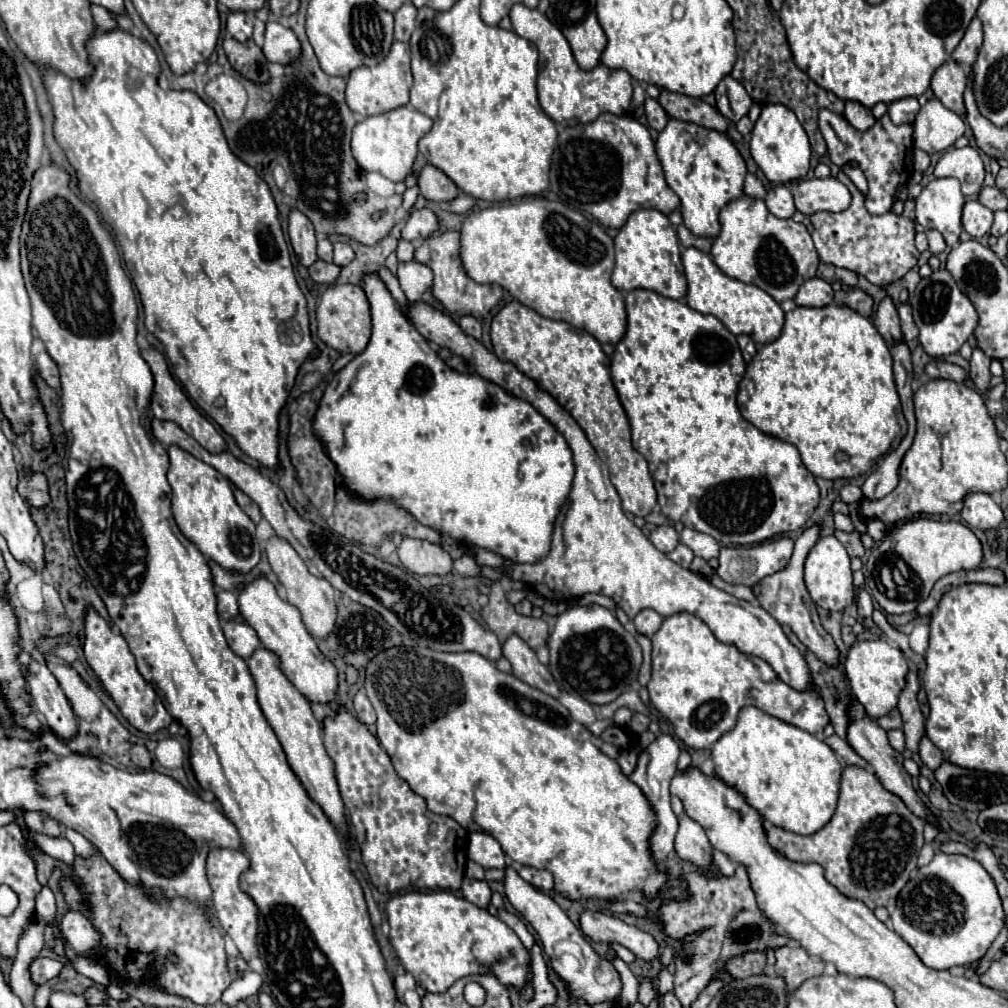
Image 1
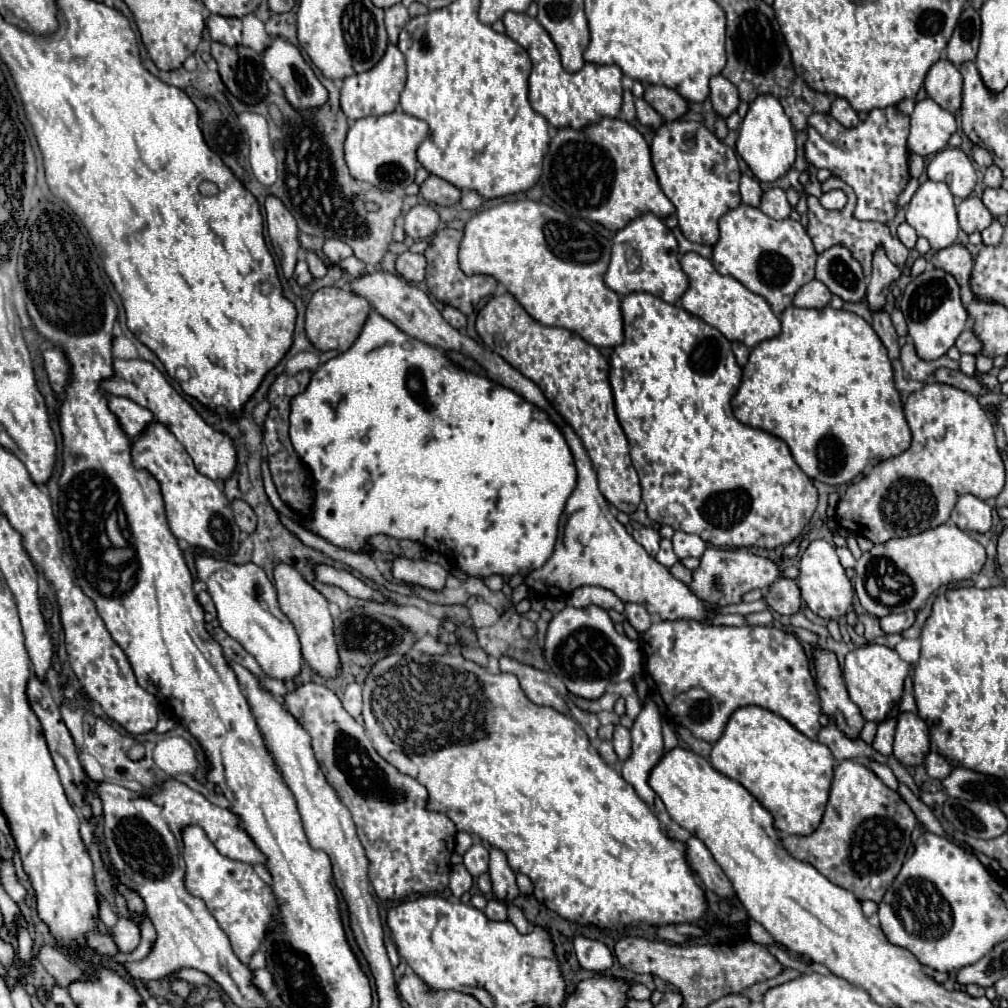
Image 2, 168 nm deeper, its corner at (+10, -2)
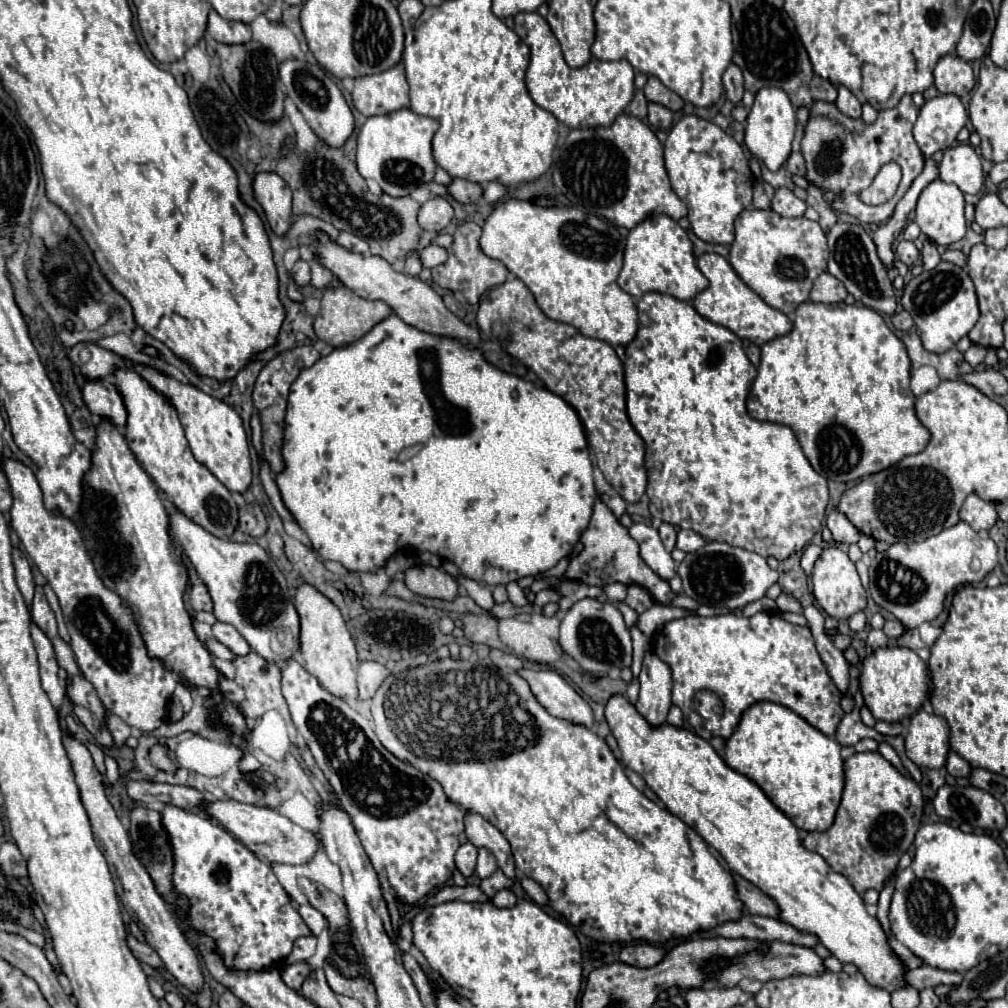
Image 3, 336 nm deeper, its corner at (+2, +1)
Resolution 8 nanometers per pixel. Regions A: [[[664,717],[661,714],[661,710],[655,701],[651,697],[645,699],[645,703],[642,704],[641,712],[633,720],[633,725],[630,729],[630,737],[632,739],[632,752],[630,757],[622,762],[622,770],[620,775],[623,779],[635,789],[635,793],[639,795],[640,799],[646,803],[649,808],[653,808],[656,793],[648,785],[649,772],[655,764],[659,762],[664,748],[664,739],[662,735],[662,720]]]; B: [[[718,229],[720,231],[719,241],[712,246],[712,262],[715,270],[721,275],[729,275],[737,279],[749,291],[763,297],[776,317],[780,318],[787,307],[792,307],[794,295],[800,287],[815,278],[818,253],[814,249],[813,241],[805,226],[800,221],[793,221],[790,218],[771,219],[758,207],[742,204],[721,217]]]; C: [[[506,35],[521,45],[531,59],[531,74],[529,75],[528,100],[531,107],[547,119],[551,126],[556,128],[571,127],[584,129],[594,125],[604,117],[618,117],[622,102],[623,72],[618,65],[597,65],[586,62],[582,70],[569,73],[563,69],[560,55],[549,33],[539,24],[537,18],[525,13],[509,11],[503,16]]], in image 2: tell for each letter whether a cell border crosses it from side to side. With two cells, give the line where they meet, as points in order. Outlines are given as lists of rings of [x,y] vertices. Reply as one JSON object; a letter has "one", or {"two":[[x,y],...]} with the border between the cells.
{"A":"one","B":"one","C":"one"}

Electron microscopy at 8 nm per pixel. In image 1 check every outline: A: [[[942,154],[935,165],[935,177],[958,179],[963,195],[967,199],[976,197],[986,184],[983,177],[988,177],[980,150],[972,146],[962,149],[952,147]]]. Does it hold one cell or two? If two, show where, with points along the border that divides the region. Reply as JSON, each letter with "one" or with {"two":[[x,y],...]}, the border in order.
{"A":"one"}

